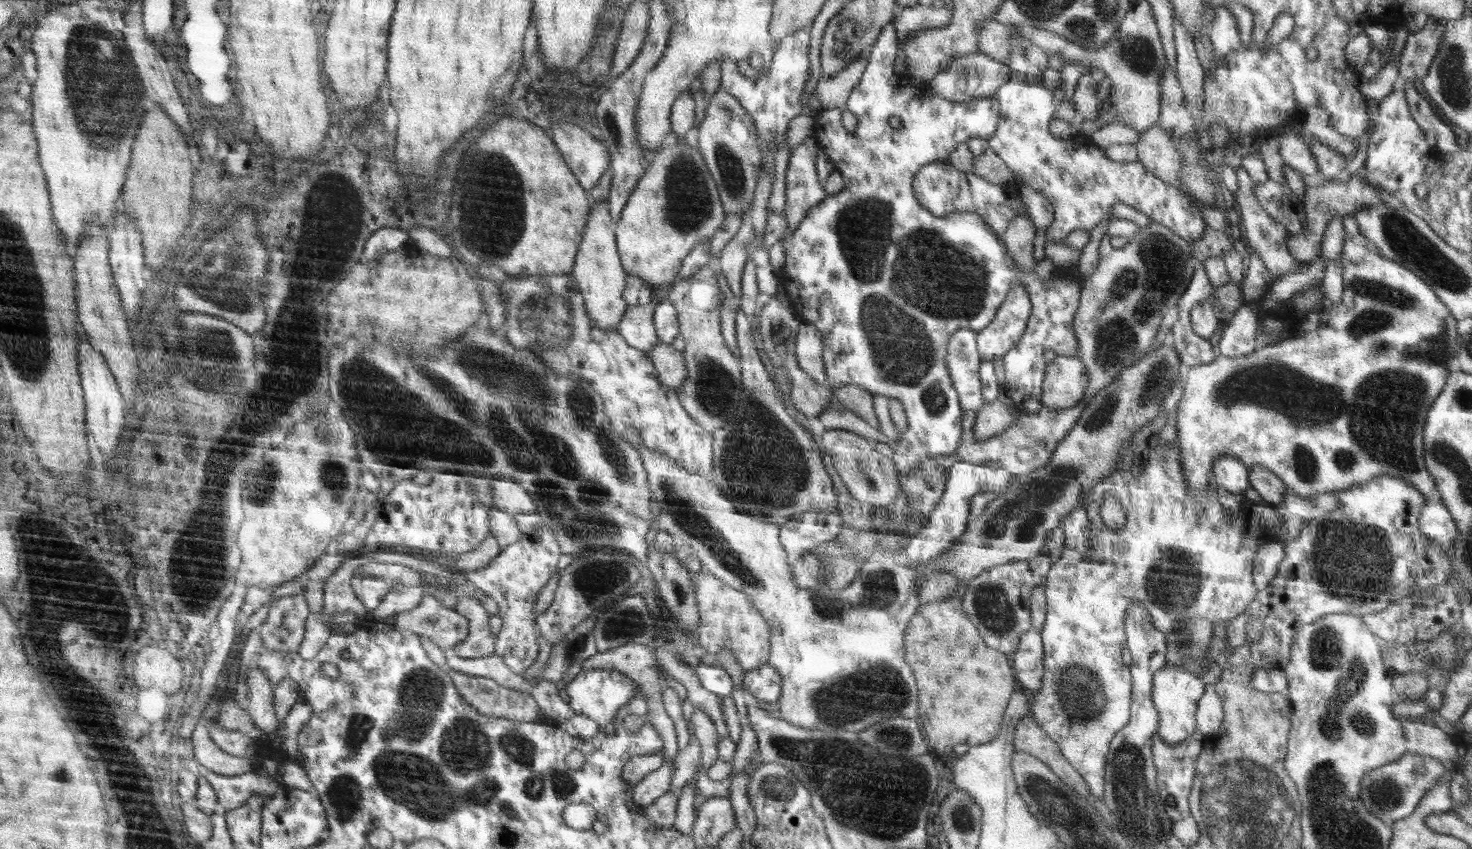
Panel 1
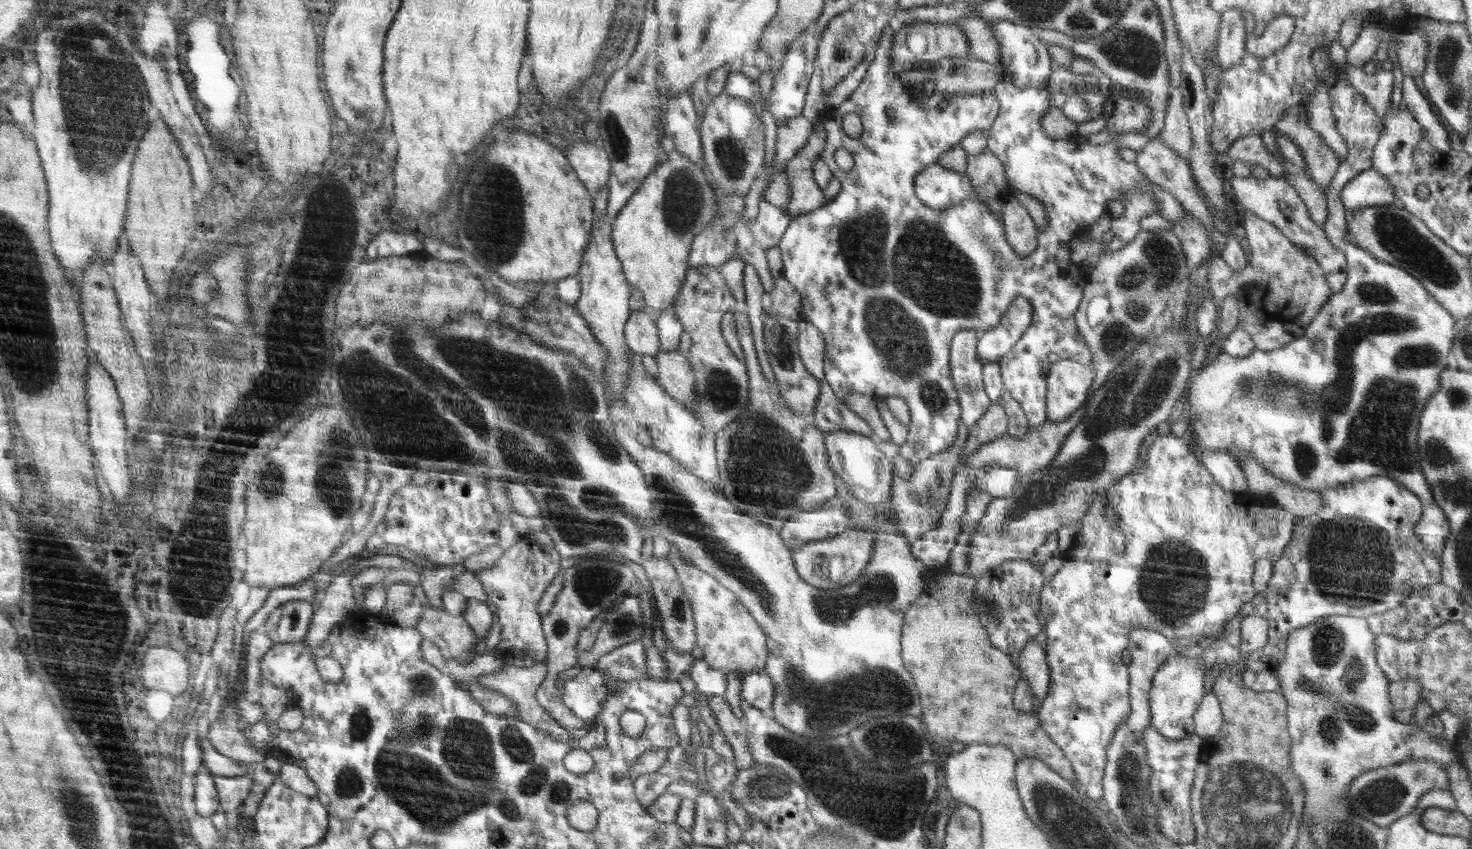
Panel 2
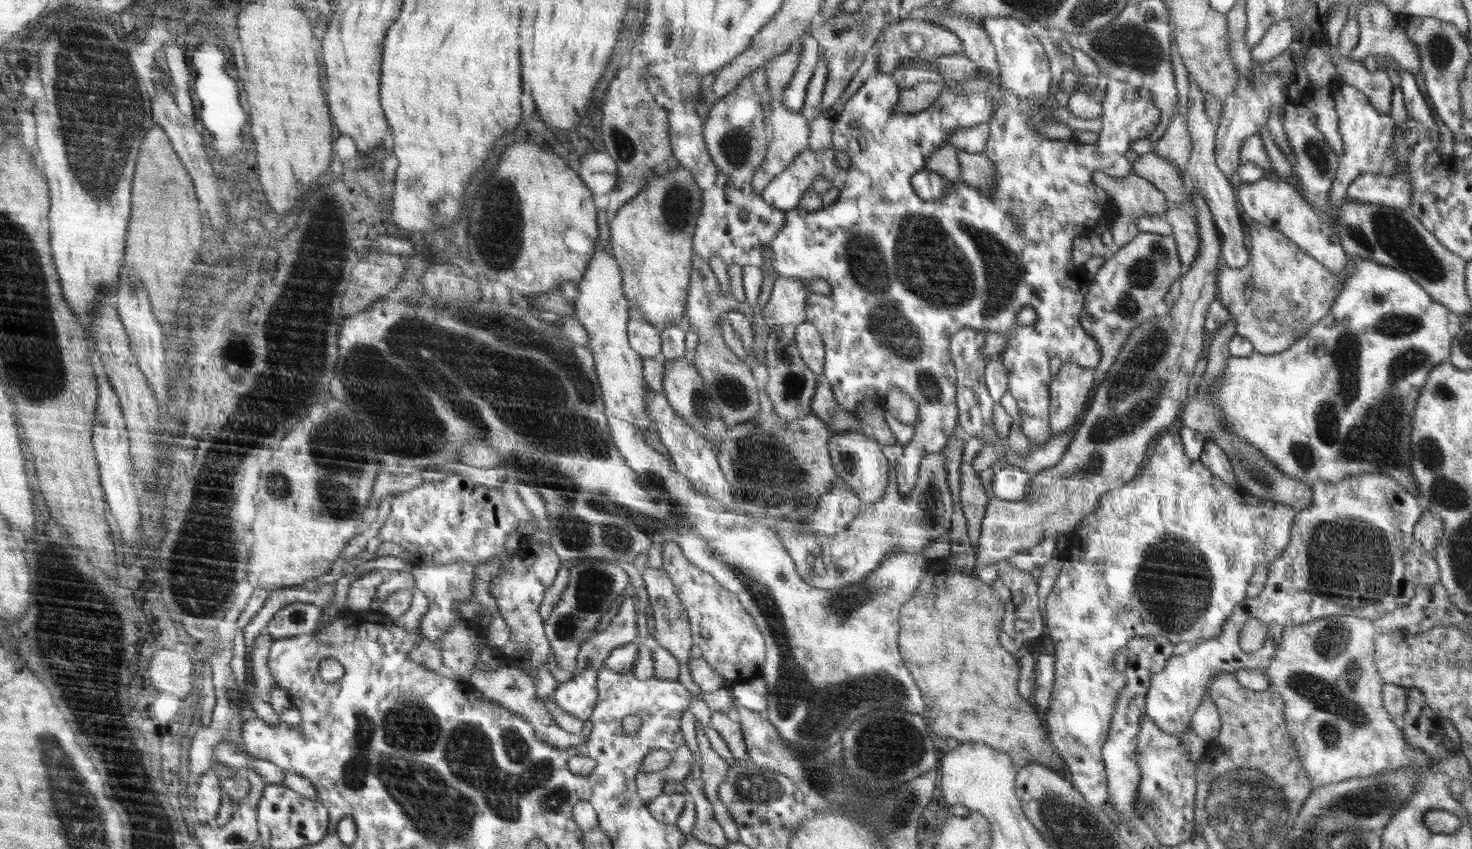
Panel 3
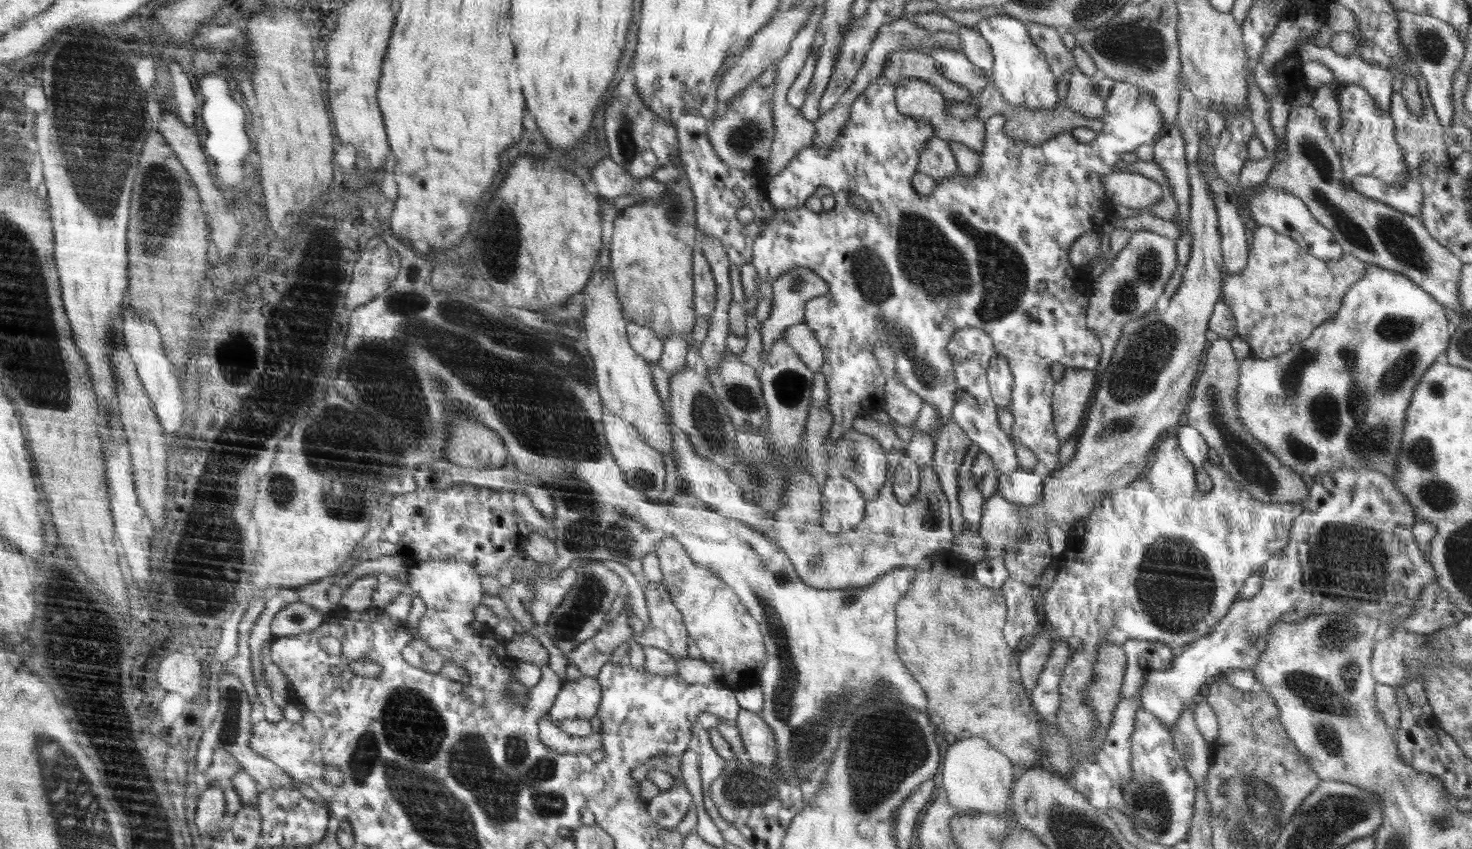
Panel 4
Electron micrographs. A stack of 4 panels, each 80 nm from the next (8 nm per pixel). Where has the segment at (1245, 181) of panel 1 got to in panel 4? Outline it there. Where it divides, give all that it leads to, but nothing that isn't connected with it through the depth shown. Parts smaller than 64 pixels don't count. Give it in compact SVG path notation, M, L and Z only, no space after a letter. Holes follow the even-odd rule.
M1269 226L1253 229L1253 246L1249 250L1247 265L1238 274L1226 273L1221 286L1221 298L1235 318L1237 336L1248 342L1254 358L1274 358L1302 342L1325 320L1336 316L1343 296L1354 283L1364 276L1370 264L1352 254L1343 253L1338 260L1322 260L1304 250L1289 236Z

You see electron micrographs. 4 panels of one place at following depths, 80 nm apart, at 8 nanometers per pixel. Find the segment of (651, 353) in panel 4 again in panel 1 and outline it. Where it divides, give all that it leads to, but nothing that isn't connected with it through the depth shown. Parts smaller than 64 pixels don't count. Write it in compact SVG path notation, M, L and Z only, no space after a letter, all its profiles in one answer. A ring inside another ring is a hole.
M652 300L645 305L628 305L617 326L617 331L624 337L628 346L645 353L658 344L656 321L653 318L655 312L656 304Z

